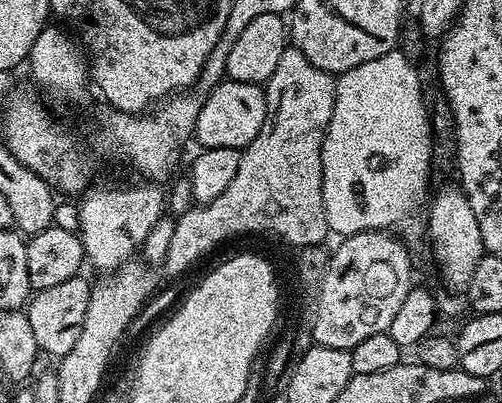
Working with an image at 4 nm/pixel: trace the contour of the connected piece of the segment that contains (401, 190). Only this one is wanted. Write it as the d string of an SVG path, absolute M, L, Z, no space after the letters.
M394 49L388 51L383 57L375 57L375 61L363 61L363 65L355 65L355 69L350 71L342 71L336 76L335 82L337 88L335 89L335 105L333 106L333 112L331 113L331 121L329 122L329 131L325 134L325 140L321 146L321 172L323 173L323 205L325 206L325 212L327 213L327 221L329 222L330 232L334 236L344 237L347 235L354 235L360 231L383 231L386 229L393 229L396 223L401 223L413 210L417 207L417 202L425 195L425 186L429 183L429 170L433 167L433 127L429 124L429 107L425 104L425 91L421 88L421 79L417 76L417 71L413 68L413 63L407 56L401 52L401 49Z

